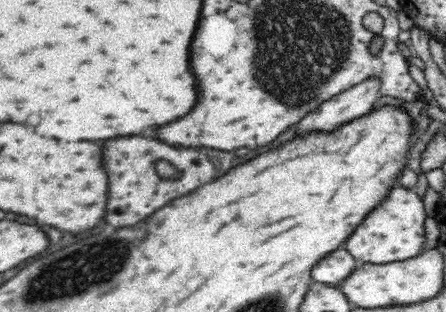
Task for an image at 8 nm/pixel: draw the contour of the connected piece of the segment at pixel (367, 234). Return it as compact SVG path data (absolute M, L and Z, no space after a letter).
M398 185L376 209L368 212L366 219L354 229L354 235L350 235L343 247L361 264L383 264L410 259L421 254L426 216L420 197Z

